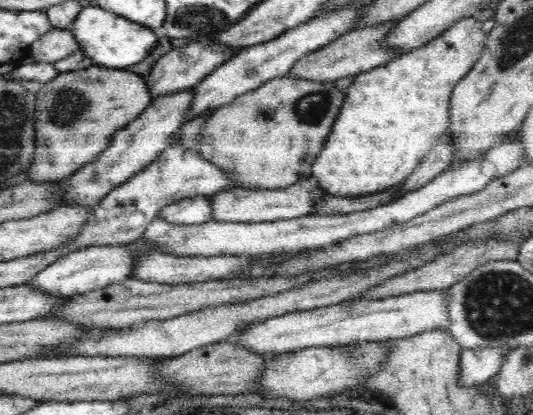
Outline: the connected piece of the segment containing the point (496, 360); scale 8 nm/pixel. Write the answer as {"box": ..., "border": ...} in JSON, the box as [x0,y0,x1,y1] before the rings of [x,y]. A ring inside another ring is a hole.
{"box":[459,348,508,388],"border":[[[508,348],[463,349],[460,356],[459,388],[486,384],[499,372]]]}

